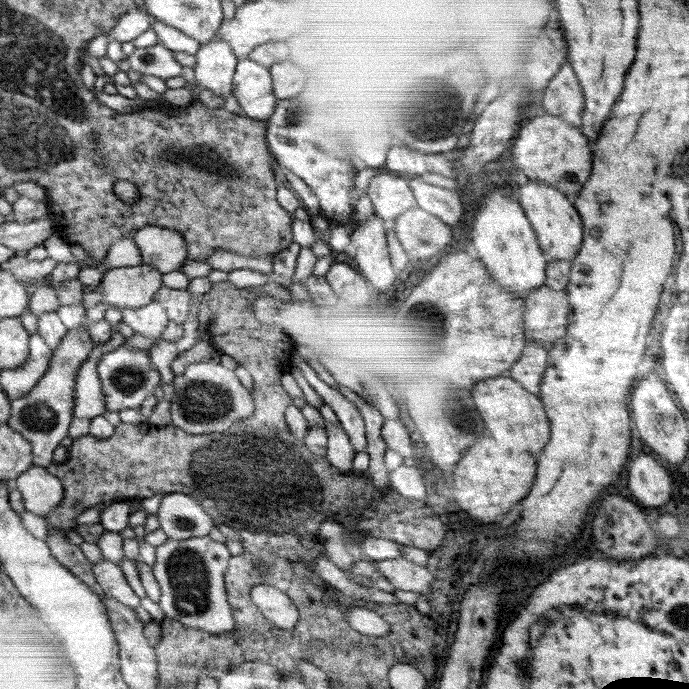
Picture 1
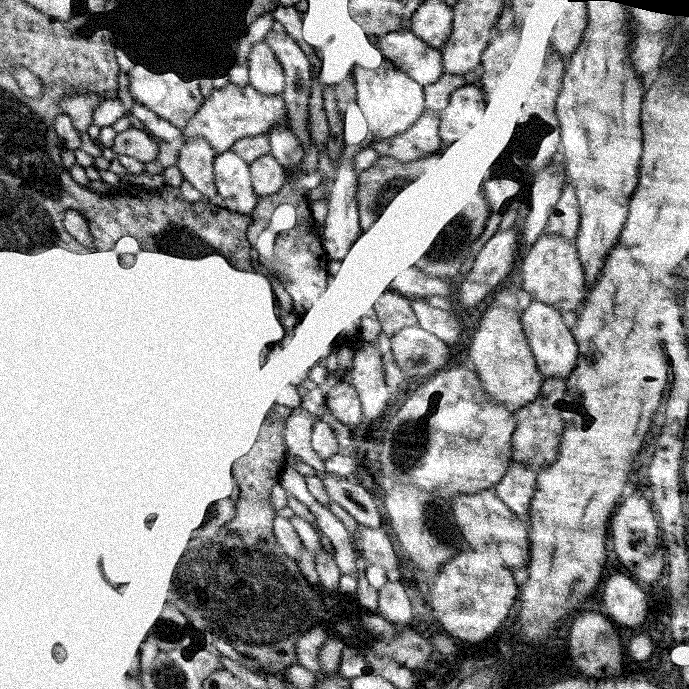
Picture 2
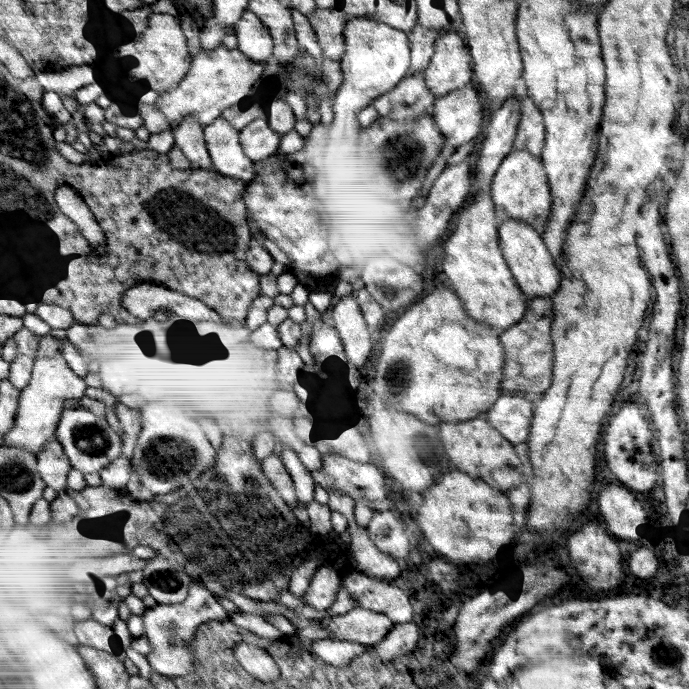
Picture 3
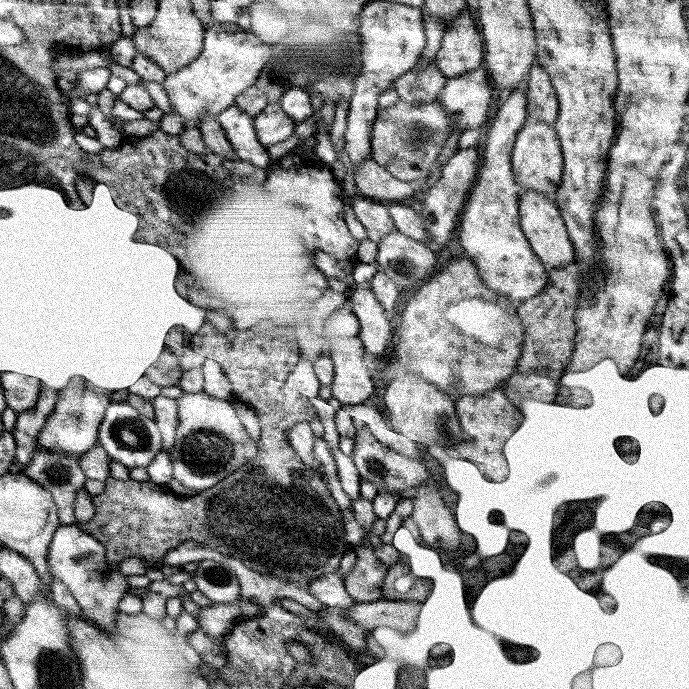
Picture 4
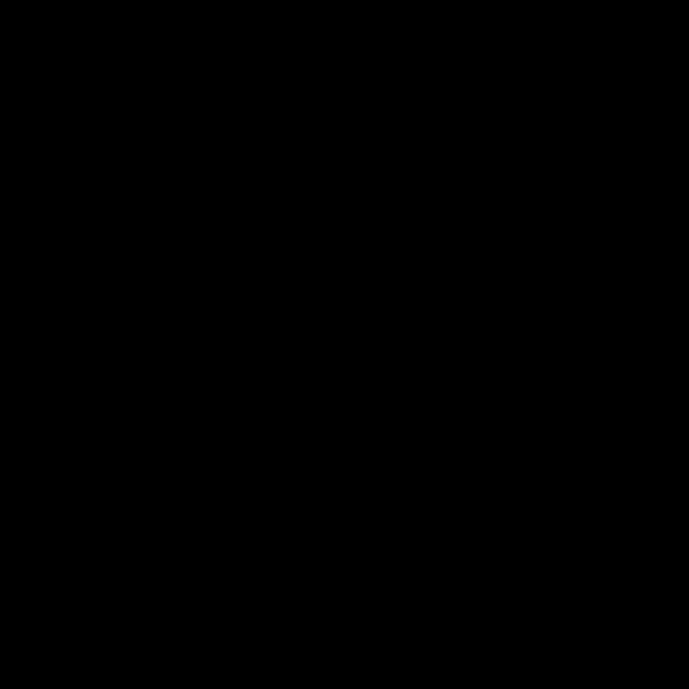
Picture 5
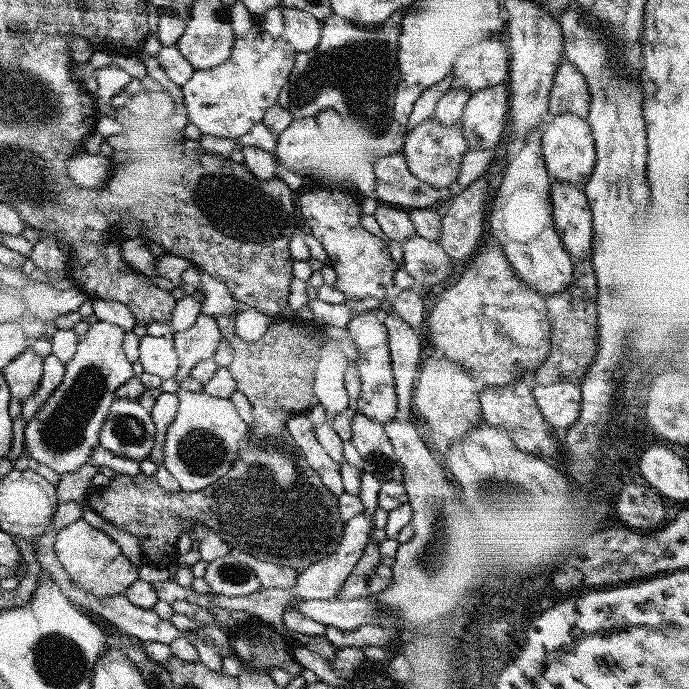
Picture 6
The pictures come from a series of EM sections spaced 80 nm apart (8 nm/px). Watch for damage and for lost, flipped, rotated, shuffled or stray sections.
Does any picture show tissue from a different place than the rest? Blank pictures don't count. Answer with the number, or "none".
none

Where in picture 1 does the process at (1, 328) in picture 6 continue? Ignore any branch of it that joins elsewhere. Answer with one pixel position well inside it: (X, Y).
(4, 294)

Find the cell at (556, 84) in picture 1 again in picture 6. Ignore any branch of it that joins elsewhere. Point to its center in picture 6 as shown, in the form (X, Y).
(571, 95)

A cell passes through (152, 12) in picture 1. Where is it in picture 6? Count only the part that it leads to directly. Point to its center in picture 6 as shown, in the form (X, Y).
(208, 41)

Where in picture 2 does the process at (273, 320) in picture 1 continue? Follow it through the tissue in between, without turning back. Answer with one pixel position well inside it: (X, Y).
(299, 426)

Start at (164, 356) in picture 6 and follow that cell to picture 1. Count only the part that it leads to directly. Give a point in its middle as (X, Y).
(151, 321)

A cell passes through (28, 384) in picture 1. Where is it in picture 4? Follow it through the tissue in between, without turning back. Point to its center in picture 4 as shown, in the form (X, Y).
(30, 425)

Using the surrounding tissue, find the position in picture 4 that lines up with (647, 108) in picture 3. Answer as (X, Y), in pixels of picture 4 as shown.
(661, 83)

